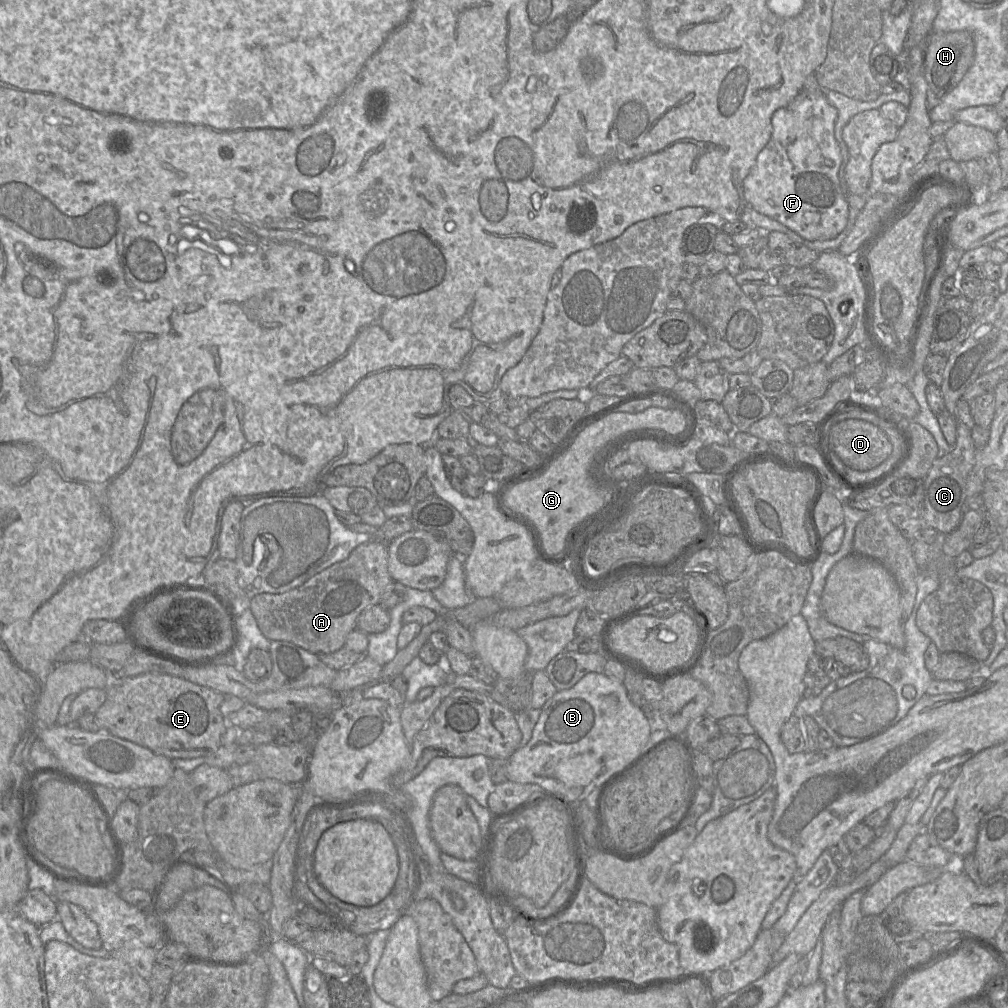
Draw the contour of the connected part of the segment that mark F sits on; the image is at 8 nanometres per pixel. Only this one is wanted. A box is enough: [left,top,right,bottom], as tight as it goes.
[743,89,849,240]

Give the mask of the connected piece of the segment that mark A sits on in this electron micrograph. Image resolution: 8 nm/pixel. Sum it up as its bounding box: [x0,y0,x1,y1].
[248,539,393,654]

